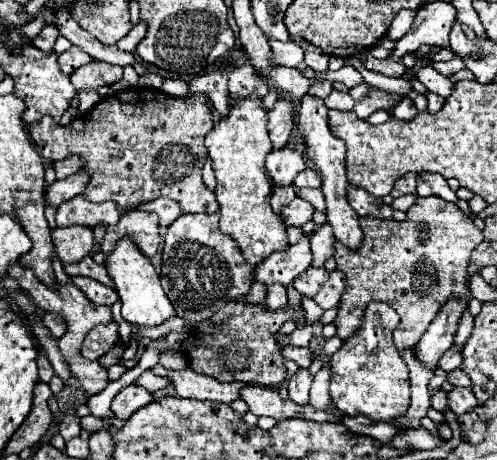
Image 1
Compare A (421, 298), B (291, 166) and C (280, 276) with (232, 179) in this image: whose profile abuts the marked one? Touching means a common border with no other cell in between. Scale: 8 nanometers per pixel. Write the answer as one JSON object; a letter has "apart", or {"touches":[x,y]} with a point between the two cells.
{"A":"apart","B":{"touches":[265,167]},"C":{"touches":[271,253]}}

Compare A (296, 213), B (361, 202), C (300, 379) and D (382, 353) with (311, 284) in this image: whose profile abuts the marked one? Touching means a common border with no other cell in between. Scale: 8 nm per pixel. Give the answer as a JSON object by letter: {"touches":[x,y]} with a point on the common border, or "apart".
{"A":"apart","B":"apart","C":"apart","D":"apart"}

